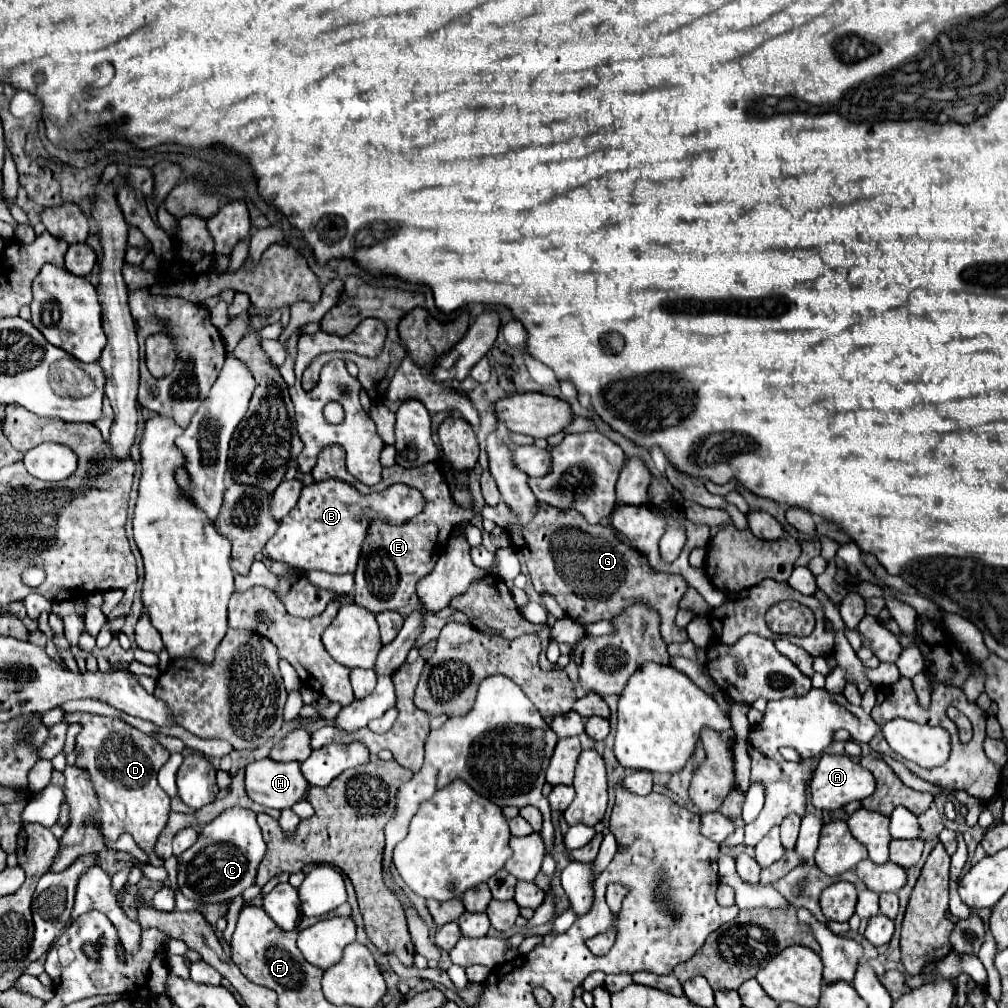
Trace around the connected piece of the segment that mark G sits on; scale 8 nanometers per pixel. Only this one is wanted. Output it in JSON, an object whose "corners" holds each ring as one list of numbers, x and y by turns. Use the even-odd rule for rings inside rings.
{"corners":[[539,505,537,515,533,517,533,521,525,527,525,529,517,529,513,527,509,535,511,535,511,544,516,552,520,553,525,549,525,553,520,553,525,557,527,569,529,569,529,577,533,581,533,587,539,595,549,593,555,597,555,601,559,603,559,607,581,627,589,625,589,623,597,623,601,619,613,619,619,613,623,613,627,607,635,605,635,603,645,603,647,607,655,609,661,617,661,637,665,643,683,643,687,641,687,631,685,629,677,629,675,625,675,615,679,611,679,601,687,591,687,581,681,575,667,575,667,573,653,573,647,565,645,559,635,553,633,549,629,549,629,545,625,545,623,541,619,541,613,533,613,529,609,525,591,525,587,523,577,511,569,509,569,511,561,511,555,507,545,507]]}

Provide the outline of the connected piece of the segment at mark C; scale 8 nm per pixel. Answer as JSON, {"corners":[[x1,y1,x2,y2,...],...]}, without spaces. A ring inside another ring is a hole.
{"corners":[[233,807,205,825,193,847,177,857,177,883,181,893,199,903,231,901,247,887,255,883,257,865,265,855,265,841,255,821,255,813,249,809]]}

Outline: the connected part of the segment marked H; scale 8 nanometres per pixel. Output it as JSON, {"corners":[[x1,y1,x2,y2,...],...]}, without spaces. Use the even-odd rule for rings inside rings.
{"corners":[[261,759,245,767,245,791,249,799,263,807,279,811,293,807,305,795,307,785,297,761,277,763]]}

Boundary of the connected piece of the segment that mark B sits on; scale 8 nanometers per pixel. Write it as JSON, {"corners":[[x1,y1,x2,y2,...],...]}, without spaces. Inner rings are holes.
{"corners":[[321,481,301,491,295,509,279,521,277,533,267,541,267,555,273,561,289,563,303,571,327,571,327,573,355,573,361,543,365,539,369,521,383,517,395,525,405,523,423,511,423,497,417,489,407,485,393,485,381,493,361,495,357,489,343,481]]}

